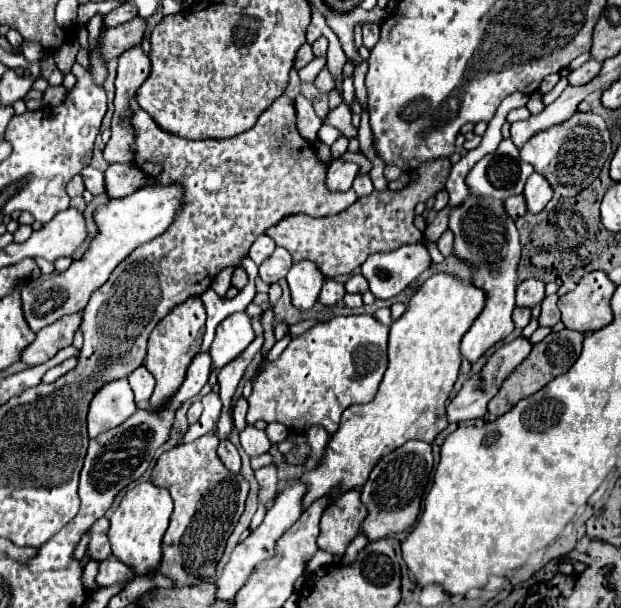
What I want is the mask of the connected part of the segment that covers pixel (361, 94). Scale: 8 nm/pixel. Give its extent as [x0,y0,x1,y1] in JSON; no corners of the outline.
[354,61,368,109]

